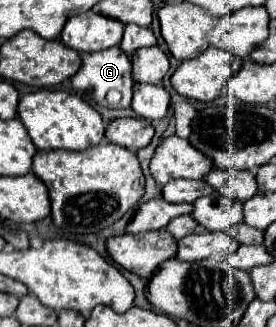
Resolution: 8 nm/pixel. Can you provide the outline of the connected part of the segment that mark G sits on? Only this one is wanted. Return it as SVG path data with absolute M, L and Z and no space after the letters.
M111 47L111 49L105 49L105 51L97 51L97 53L83 53L81 57L83 57L83 65L71 77L73 89L79 95L89 97L93 103L109 107L109 109L131 107L131 87L133 87L131 61L121 51L121 47Z

